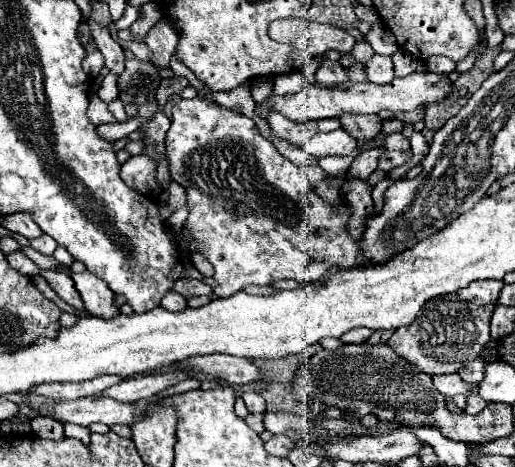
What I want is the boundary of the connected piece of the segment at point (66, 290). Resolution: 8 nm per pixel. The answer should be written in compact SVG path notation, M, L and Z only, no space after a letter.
M43 269L41 275L47 279L47 283L51 285L51 289L65 301L69 303L71 307L83 311L83 301L79 297L79 291L75 289L71 277L67 277L63 271L57 271L57 269Z

